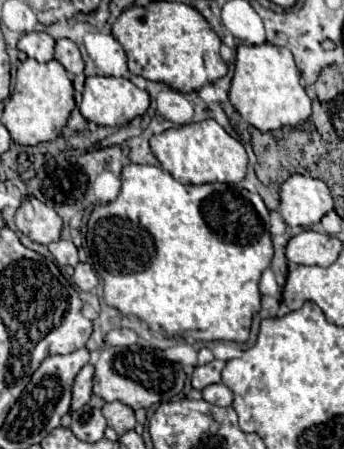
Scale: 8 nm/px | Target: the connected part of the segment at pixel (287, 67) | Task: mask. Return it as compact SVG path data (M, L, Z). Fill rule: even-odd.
M270 43L238 45L236 69L228 97L240 117L260 131L278 131L286 125L298 127L312 115L312 101L300 85L300 71L292 53L286 47Z

